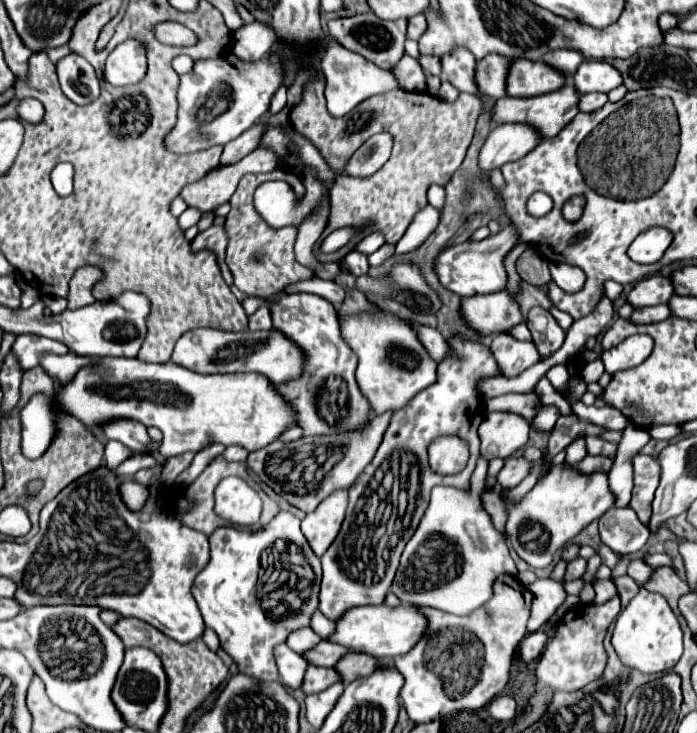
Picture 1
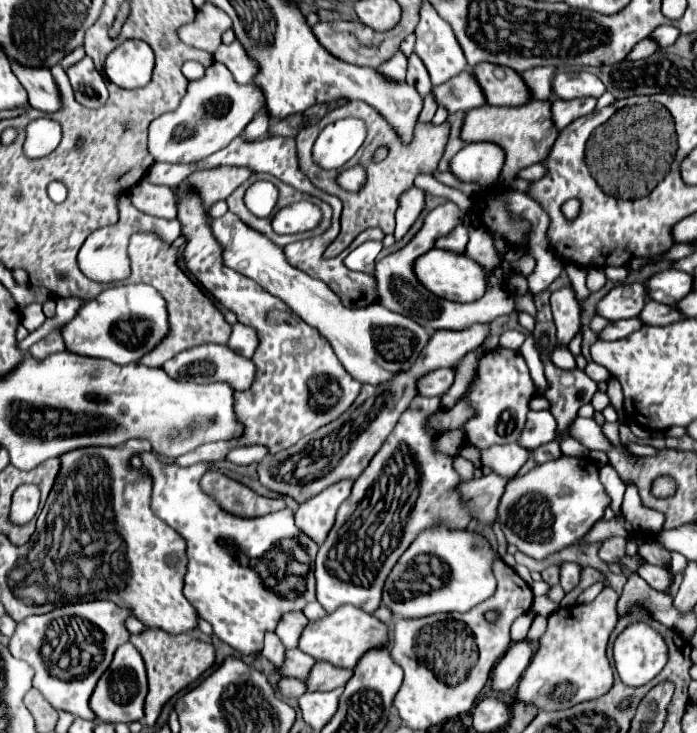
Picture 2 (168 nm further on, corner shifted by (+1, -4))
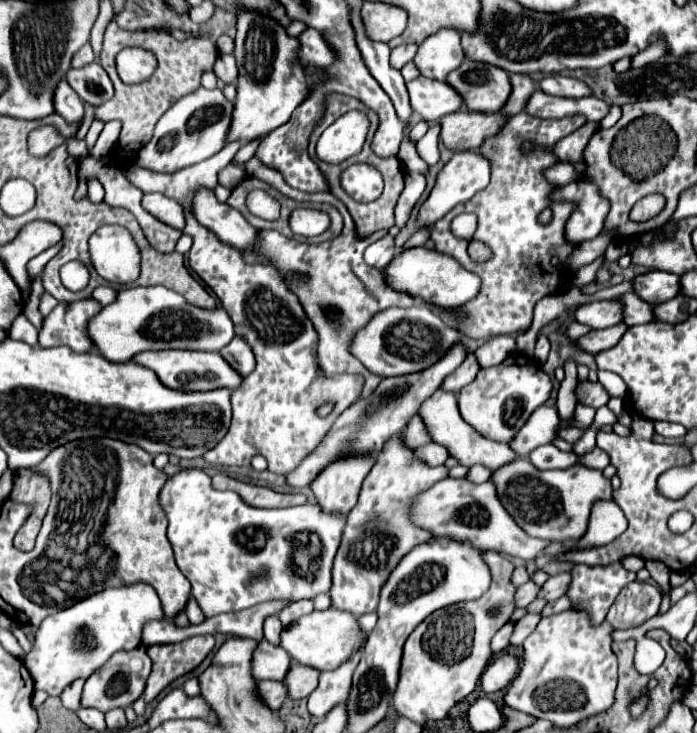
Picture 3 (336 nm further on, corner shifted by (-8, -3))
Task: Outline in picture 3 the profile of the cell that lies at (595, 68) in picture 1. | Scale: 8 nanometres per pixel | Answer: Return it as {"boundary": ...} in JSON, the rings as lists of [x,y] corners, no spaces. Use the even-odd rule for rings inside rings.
{"boundary":[[[553,75],[553,77],[545,77],[539,81],[539,89],[547,95],[553,97],[573,97],[573,99],[581,99],[585,95],[591,95],[591,89],[577,79],[571,77],[563,77],[563,75]]]}

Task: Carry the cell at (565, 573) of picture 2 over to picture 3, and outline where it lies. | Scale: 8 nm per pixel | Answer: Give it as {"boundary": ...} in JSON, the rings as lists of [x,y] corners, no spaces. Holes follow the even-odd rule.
{"boundary":[[[559,573],[559,575],[555,575],[555,577],[549,577],[549,579],[541,585],[537,597],[545,599],[545,601],[555,601],[555,599],[559,599],[561,595],[565,595],[569,581],[571,581],[569,573]]]}

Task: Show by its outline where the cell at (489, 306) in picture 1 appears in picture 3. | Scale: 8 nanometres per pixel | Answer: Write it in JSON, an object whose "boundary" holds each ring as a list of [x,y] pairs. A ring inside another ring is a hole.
{"boundary":[[[459,343],[453,349],[449,349],[449,353],[437,361],[433,367],[421,371],[421,373],[411,373],[411,375],[401,375],[401,377],[387,377],[381,381],[381,385],[375,389],[375,393],[367,399],[361,399],[357,403],[353,403],[349,409],[345,409],[339,419],[333,423],[331,431],[325,435],[325,439],[321,441],[321,445],[303,459],[303,463],[291,471],[287,475],[287,481],[291,487],[307,487],[315,475],[327,467],[331,461],[335,461],[339,455],[343,453],[379,453],[381,447],[385,445],[385,441],[397,433],[401,433],[407,425],[407,421],[417,413],[419,405],[441,387],[441,381],[445,381],[445,377],[449,373],[453,373],[465,359],[467,349]]]}

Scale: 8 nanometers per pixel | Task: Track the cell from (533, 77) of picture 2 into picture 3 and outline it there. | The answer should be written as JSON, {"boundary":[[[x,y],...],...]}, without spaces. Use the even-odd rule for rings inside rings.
{"boundary":[[[509,75],[511,79],[511,93],[509,93],[509,101],[499,109],[501,115],[509,117],[513,113],[521,113],[525,109],[525,103],[529,99],[529,95],[537,89],[535,83],[527,77],[527,75]]]}

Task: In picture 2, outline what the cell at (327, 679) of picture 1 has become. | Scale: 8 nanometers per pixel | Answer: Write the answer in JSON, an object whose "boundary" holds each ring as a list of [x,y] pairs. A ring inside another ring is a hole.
{"boundary":[[[282,678],[278,686],[280,686],[282,696],[286,696],[286,698],[300,698],[308,690],[306,682],[298,680],[298,678]]]}

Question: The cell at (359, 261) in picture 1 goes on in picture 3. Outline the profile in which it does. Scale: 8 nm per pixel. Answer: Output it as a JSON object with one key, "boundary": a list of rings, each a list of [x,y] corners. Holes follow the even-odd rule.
{"boundary":[[[385,235],[381,237],[379,241],[371,243],[367,249],[365,249],[365,263],[375,267],[375,269],[383,269],[391,263],[391,259],[395,257],[397,249],[395,249],[395,243],[393,243],[393,237],[391,235]]]}

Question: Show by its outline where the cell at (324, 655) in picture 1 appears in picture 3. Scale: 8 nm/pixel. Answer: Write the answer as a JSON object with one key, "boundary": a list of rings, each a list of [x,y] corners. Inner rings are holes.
{"boundary":[[[265,639],[257,643],[257,651],[253,651],[253,669],[251,669],[257,681],[261,679],[281,681],[289,671],[289,667],[291,667],[291,659],[283,649],[269,645],[269,641]]]}

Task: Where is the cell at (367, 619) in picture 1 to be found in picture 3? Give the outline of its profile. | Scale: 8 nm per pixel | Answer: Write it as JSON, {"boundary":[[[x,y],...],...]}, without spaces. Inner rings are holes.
{"boundary":[[[329,607],[325,611],[313,611],[305,617],[299,617],[297,621],[293,621],[293,625],[283,627],[279,647],[285,649],[295,663],[301,663],[319,671],[329,671],[341,665],[343,661],[347,661],[357,649],[363,647],[363,643],[365,643],[365,635],[357,625],[357,615],[343,613]]]}

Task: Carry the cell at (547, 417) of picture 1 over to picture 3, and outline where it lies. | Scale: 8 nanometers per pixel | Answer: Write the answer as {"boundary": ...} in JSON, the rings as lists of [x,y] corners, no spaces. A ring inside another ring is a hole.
{"boundary":[[[541,405],[533,413],[533,417],[529,417],[529,421],[519,429],[517,437],[513,437],[509,447],[517,453],[517,457],[529,457],[535,447],[547,445],[557,437],[555,429],[559,421],[561,419],[555,406]]]}

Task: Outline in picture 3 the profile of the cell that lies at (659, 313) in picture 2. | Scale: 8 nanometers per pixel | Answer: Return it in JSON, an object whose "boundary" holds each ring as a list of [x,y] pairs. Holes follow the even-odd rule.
{"boundary":[[[633,291],[619,295],[617,301],[621,301],[621,305],[625,305],[625,321],[623,321],[625,325],[633,327],[633,325],[653,321],[653,307],[647,305],[645,301],[641,301]]]}

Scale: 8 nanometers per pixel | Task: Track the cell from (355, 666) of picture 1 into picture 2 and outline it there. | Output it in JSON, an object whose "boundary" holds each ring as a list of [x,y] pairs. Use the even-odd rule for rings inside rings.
{"boundary":[[[318,662],[308,676],[308,690],[334,690],[346,686],[348,678],[352,678],[352,670],[334,668],[330,662]]]}

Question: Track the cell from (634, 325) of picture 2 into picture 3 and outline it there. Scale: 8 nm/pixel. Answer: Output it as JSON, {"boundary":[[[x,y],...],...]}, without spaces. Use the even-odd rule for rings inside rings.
{"boundary":[[[613,325],[613,327],[607,327],[607,329],[601,329],[601,331],[589,331],[587,335],[579,337],[575,341],[575,345],[585,351],[585,353],[591,353],[591,355],[597,355],[599,351],[605,351],[605,349],[611,349],[619,343],[621,335],[625,333],[625,325]]]}

